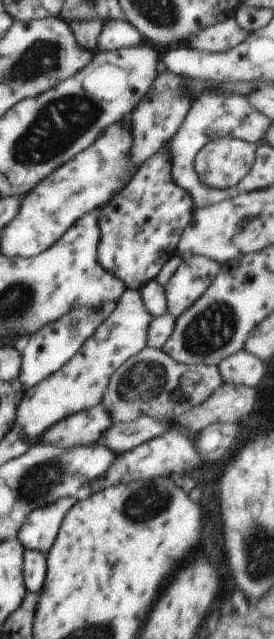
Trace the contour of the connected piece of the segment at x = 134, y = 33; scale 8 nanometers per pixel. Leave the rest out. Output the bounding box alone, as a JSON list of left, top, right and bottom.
[97,20,144,51]

